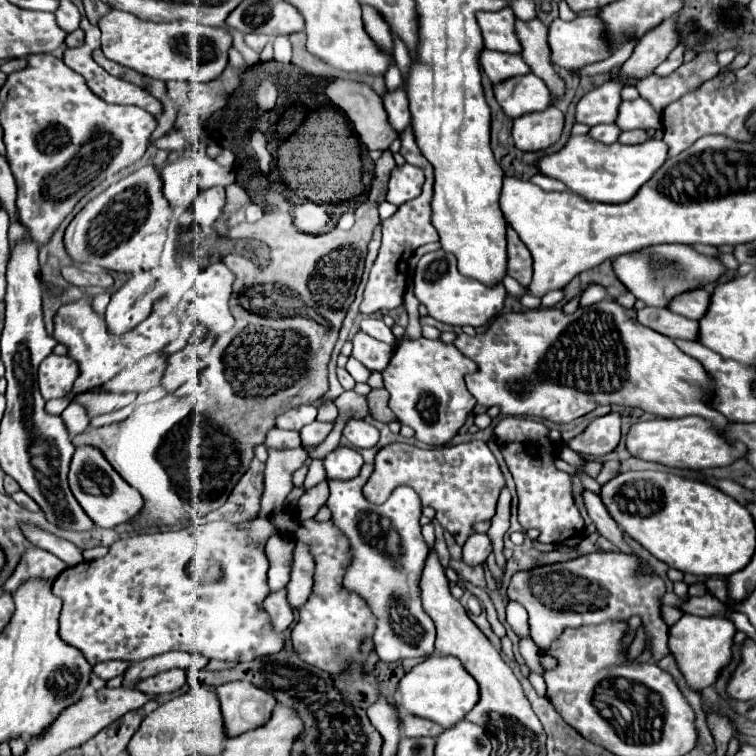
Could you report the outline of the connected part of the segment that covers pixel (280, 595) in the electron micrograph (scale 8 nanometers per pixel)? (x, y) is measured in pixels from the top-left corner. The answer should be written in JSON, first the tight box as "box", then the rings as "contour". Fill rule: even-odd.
{"box":[264,588,294,632],"contour":[[[282,588],[282,590],[278,590],[278,592],[270,592],[268,598],[264,600],[264,608],[266,608],[266,612],[272,616],[272,622],[274,622],[276,632],[286,630],[286,628],[294,622],[294,610],[292,610],[292,606],[288,604],[286,588]]]}

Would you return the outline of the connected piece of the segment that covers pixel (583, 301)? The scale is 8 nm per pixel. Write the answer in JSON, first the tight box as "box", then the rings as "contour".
{"box":[579,285,606,307],"contour":[[[592,285],[586,289],[580,297],[579,307],[592,306],[602,301],[606,296],[606,289],[602,286]]]}

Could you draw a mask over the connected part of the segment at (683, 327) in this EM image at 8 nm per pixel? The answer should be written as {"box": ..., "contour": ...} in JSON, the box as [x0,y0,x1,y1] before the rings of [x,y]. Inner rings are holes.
{"box":[636,306,698,340],"contour":[[[646,306],[642,310],[636,312],[638,314],[638,320],[640,324],[676,340],[676,338],[682,338],[682,340],[698,340],[698,322],[696,320],[688,320],[680,314],[674,314],[670,312],[668,308],[652,308],[652,306]]]}

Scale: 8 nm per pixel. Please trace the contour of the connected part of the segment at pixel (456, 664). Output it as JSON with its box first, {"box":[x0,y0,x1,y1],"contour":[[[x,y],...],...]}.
{"box":[398,656,480,728],"contour":[[[428,656],[424,662],[416,664],[404,678],[400,680],[398,706],[406,708],[414,716],[422,716],[440,724],[442,728],[452,728],[456,722],[464,720],[464,716],[478,704],[480,690],[476,680],[466,672],[462,662],[456,656]]]}

